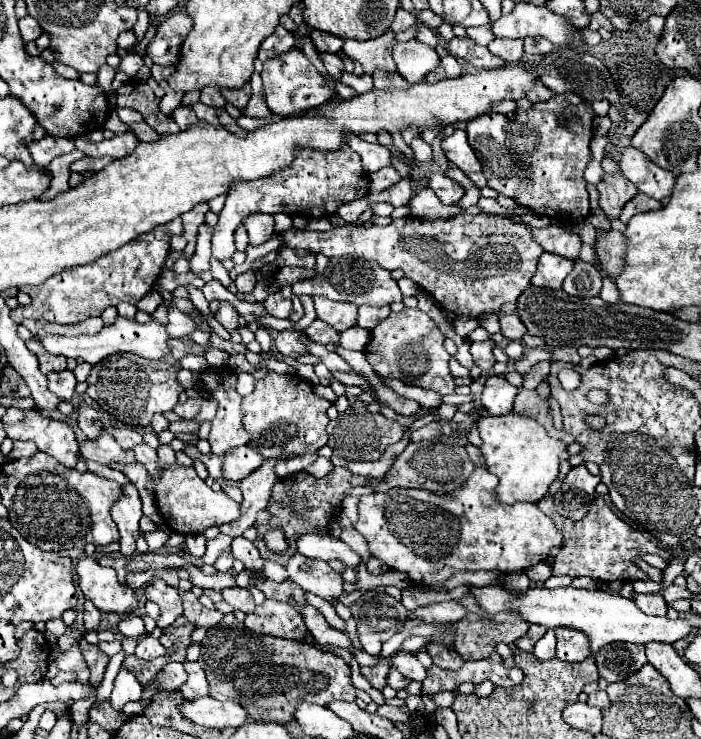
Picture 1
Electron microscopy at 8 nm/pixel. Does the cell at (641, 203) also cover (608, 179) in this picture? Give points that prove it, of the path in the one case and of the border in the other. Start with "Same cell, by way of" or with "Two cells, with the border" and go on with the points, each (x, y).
Two cells, with the border (619, 218), (621, 212), (623, 211), (623, 208), (625, 207), (625, 204), (627, 204), (627, 202), (629, 202), (631, 198), (634, 198), (638, 193)

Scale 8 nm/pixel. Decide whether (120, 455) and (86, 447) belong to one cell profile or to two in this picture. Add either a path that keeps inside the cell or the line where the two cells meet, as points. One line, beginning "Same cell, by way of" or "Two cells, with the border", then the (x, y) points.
Same cell, by way of (103, 455)

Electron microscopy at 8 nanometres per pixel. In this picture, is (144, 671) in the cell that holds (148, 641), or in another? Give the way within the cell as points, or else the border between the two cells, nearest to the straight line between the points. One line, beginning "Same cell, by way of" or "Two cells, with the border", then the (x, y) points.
Two cells, with the border (134, 655), (137, 658), (140, 658), (141, 660), (147, 662), (154, 661), (154, 659), (160, 657), (164, 657)

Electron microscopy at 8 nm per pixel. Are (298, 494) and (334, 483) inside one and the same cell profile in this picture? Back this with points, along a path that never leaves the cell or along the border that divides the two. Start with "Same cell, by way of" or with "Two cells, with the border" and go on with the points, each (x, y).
Same cell, by way of (306, 487)

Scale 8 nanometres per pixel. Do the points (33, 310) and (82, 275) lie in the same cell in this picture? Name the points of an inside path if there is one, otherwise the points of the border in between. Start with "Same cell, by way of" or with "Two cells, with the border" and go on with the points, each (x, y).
Same cell, by way of (58, 291)

